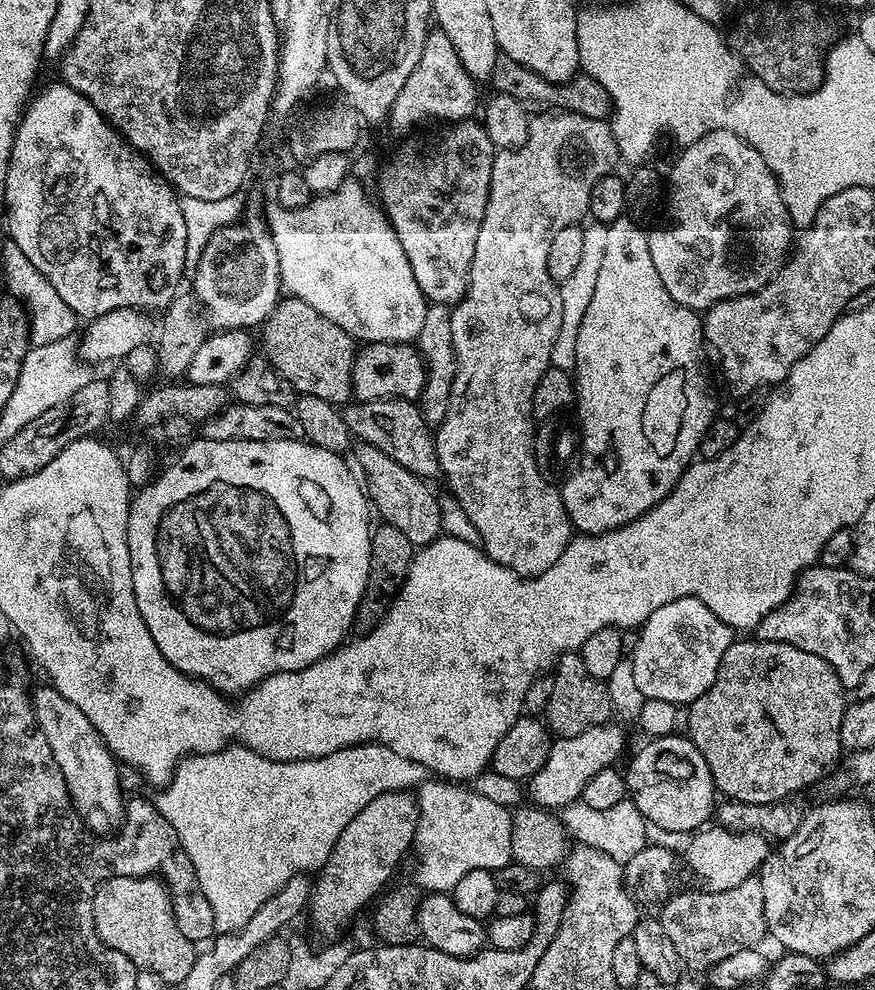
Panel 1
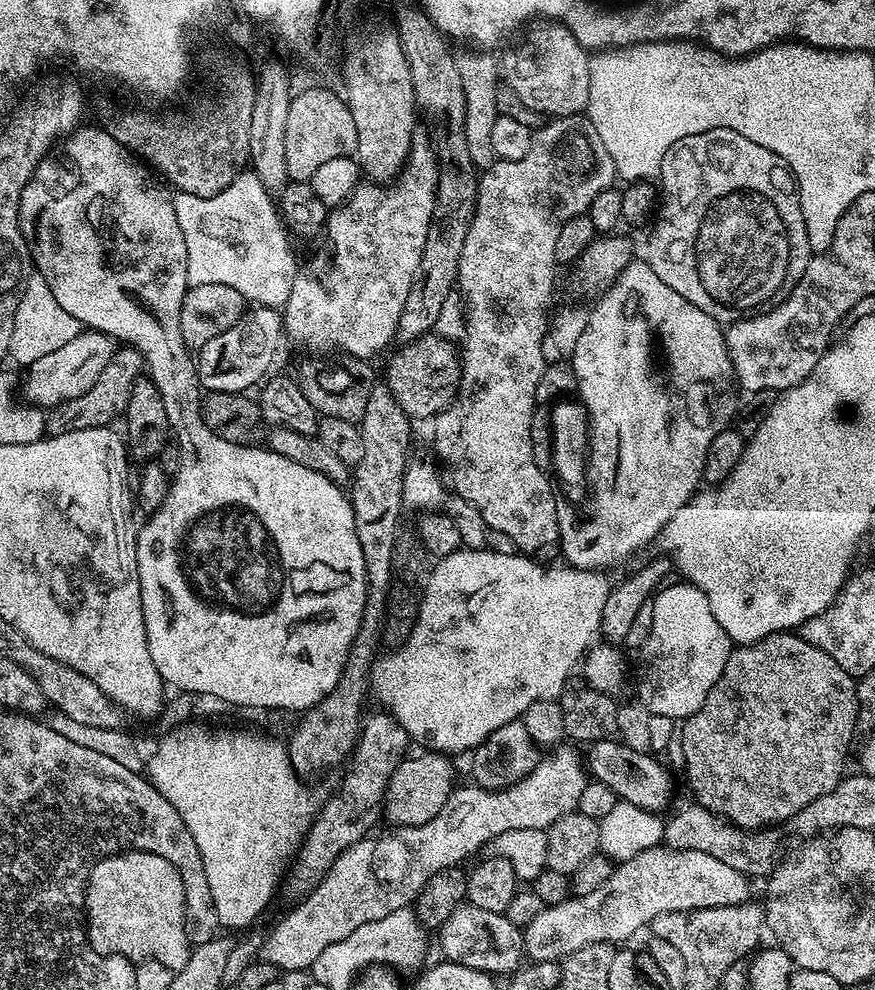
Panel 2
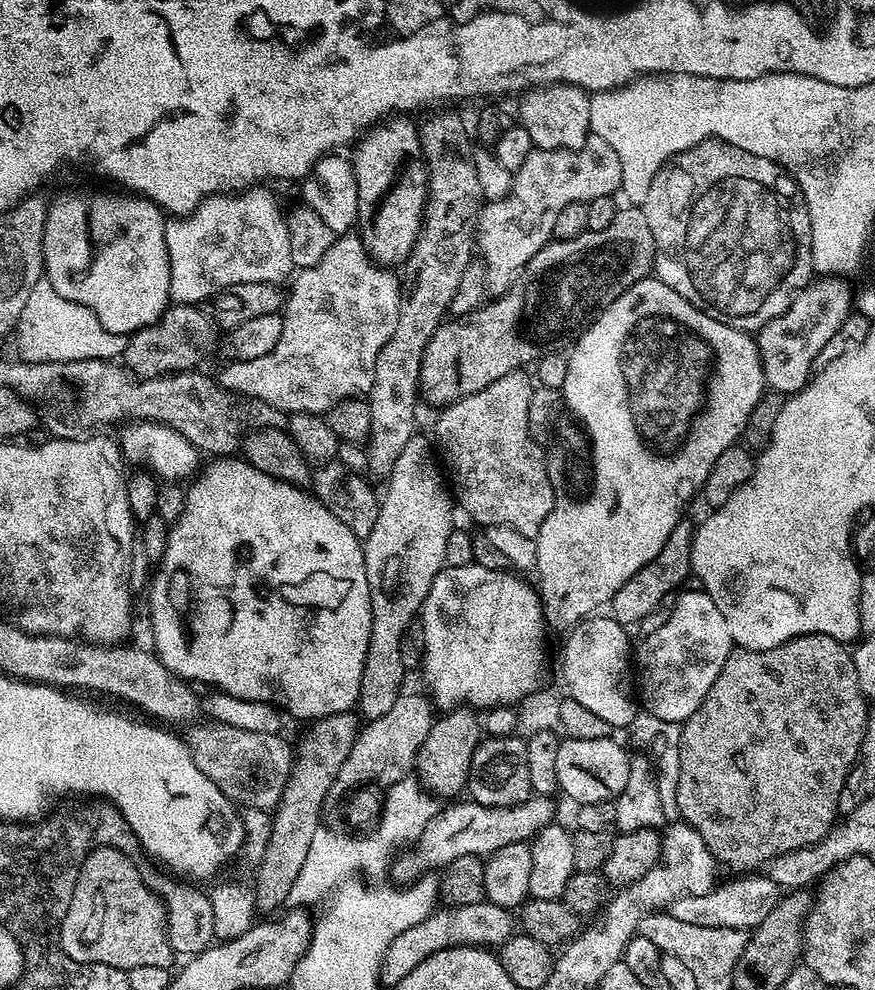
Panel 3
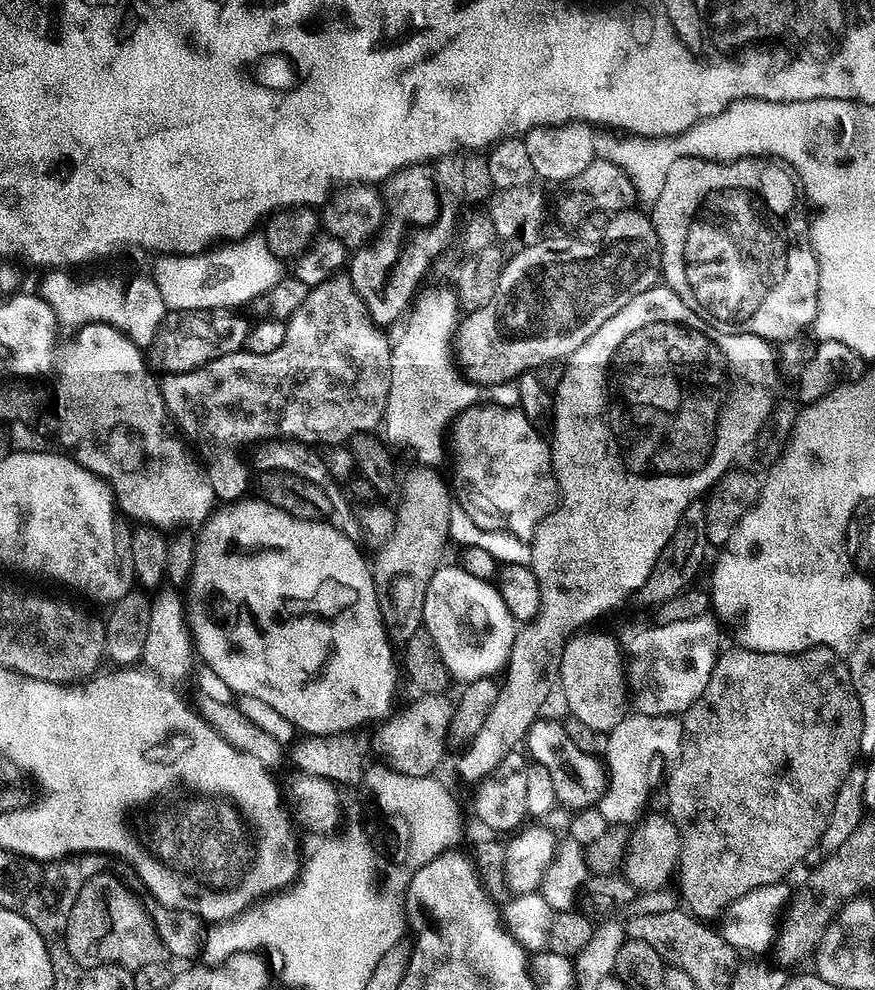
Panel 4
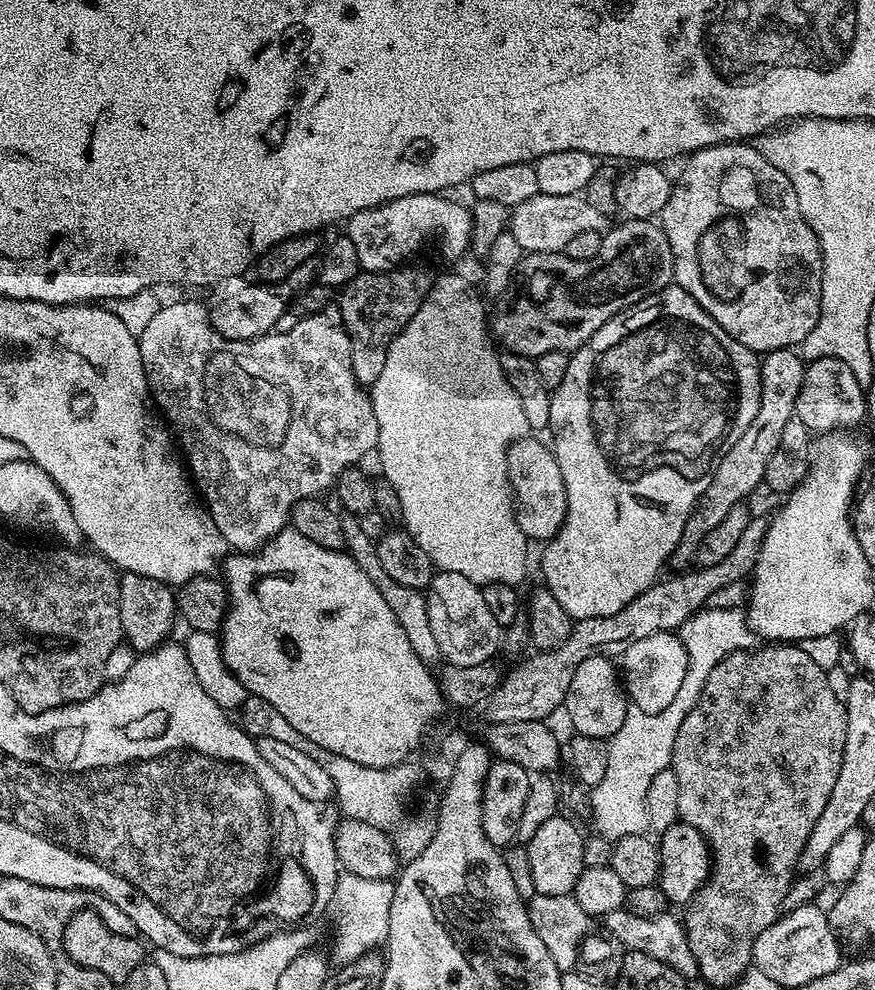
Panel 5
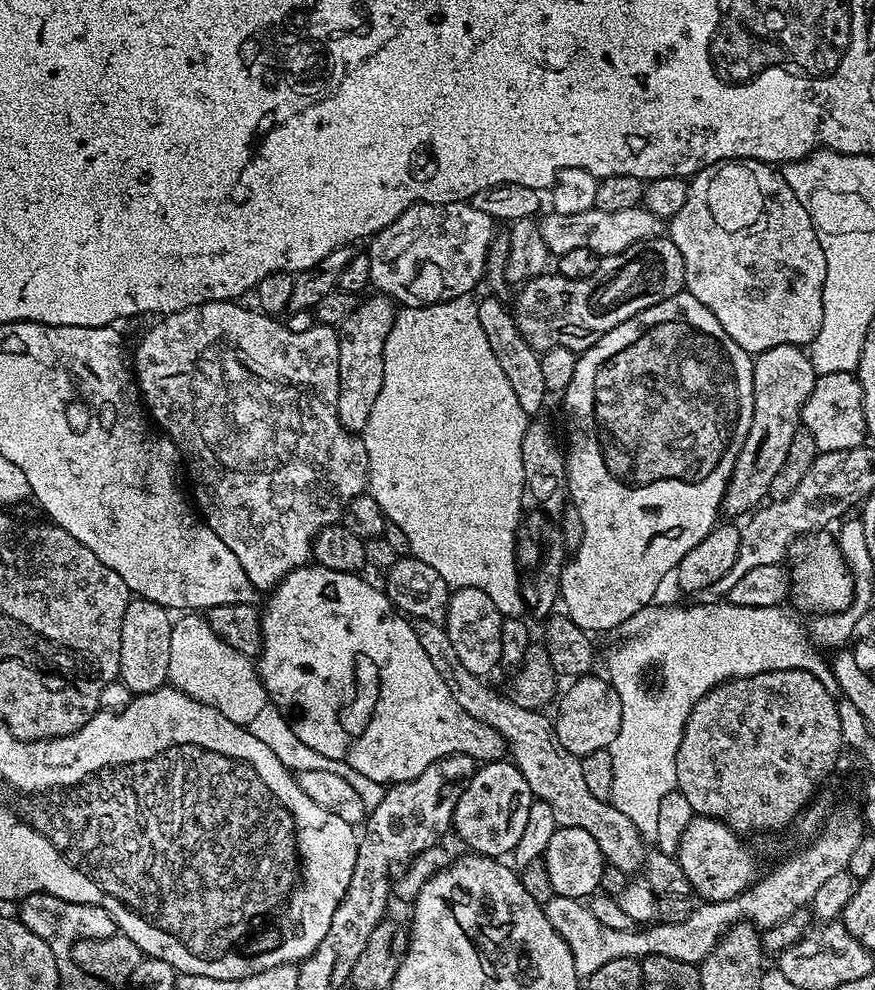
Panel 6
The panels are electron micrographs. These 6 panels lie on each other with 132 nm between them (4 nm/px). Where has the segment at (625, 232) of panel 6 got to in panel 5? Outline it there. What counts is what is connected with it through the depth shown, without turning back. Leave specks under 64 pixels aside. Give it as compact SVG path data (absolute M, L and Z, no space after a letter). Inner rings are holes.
M539 192L534 198L522 202L510 212L510 231L518 246L525 253L529 252L563 252L566 242L570 242L577 234L583 234L586 230L594 230L603 233L609 227L609 217L604 216L590 202L586 202L583 195L577 194L542 194Z

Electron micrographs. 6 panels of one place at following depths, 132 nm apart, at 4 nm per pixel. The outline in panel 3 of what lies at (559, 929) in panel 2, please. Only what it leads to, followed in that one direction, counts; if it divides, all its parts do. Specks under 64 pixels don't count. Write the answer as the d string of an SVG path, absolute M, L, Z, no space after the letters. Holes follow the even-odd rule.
M744 874L736 879L740 880L728 880L720 885L717 883L701 896L680 896L670 905L672 916L678 918L678 922L690 922L693 926L718 926L745 930L757 928L762 918L766 918L766 914L774 910L782 889L768 874Z

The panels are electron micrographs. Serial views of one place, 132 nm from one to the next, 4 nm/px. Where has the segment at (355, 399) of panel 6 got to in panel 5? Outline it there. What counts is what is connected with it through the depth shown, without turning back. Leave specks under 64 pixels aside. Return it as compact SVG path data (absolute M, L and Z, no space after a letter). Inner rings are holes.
M401 266L390 272L361 271L338 292L338 307L351 342L351 368L362 386L370 386L382 374L392 339L408 325L433 286L434 276L424 268Z

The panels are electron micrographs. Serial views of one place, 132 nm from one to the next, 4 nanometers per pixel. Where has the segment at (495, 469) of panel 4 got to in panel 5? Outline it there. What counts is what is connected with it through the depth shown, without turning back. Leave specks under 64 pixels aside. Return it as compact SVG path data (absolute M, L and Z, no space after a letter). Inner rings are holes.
M525 438L514 441L508 447L508 485L512 487L521 536L527 536L532 542L554 539L566 518L566 482L562 482L562 470L558 470L556 453L545 441L543 444L540 438Z

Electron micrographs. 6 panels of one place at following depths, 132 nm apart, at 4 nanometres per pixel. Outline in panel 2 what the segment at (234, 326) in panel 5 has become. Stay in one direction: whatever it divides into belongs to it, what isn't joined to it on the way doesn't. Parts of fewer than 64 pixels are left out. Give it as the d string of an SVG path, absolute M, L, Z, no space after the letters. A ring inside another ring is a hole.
M127 346L117 347L115 354L102 366L102 374L94 378L94 386L86 390L86 394L78 394L78 398L70 398L66 402L56 404L47 409L44 426L47 435L70 434L74 430L90 430L91 428L106 428L123 417L130 402L130 390L134 390L134 382L145 375L144 356L137 348Z

